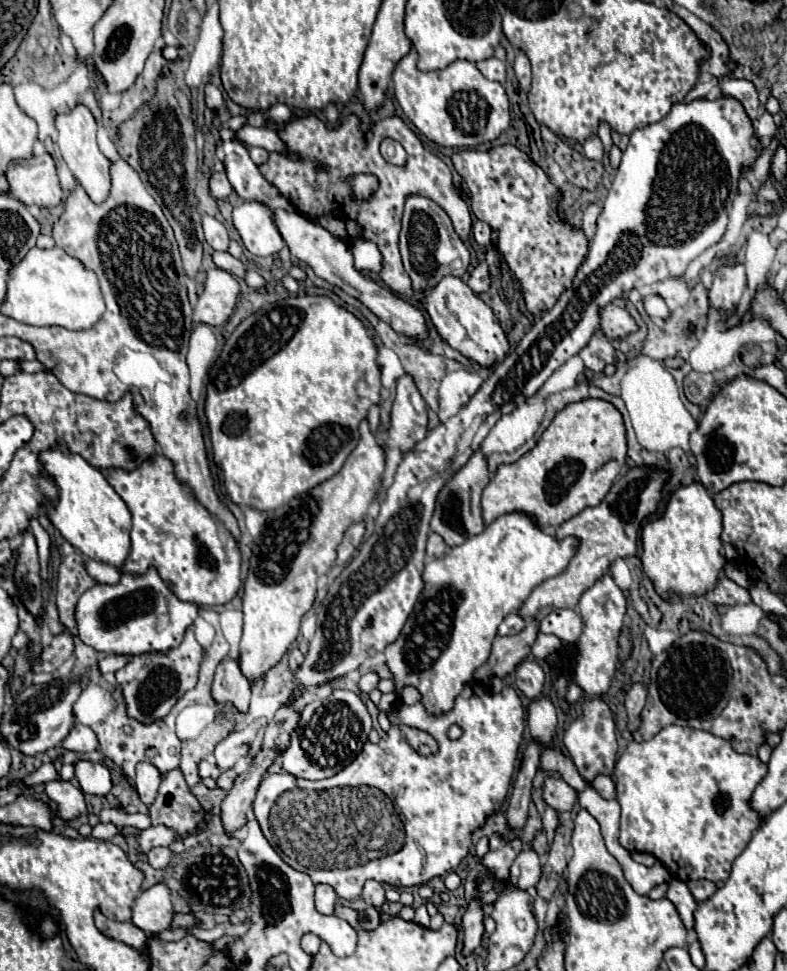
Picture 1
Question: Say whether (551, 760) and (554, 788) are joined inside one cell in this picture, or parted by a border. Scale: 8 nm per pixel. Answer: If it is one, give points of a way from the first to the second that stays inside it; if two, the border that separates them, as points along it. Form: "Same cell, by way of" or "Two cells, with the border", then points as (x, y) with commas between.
Two cells, with the border (558, 776), (560, 778), (563, 778), (571, 787), (573, 787), (573, 789), (575, 789), (575, 791), (578, 792)

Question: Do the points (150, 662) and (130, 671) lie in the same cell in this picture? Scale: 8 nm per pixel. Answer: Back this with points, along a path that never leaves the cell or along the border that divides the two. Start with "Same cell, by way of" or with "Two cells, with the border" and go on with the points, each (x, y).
Same cell, by way of (139, 664)

